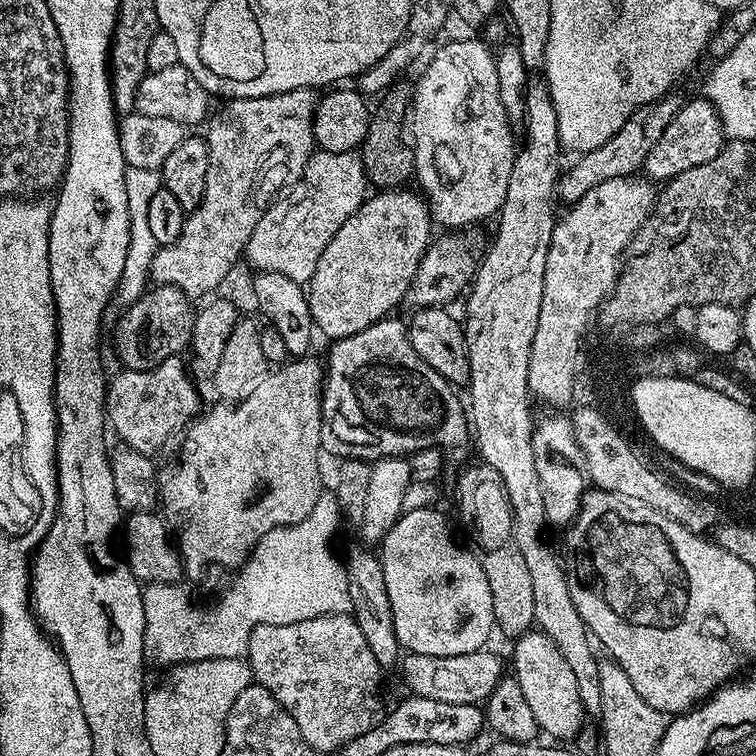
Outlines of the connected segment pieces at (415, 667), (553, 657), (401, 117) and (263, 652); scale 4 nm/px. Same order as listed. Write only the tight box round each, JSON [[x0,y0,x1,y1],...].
[[400,650,506,706],[510,630,586,742],[358,82,416,190],[246,612,386,754]]

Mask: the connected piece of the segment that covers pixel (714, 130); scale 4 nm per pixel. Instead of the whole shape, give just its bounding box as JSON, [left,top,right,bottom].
[643,98,726,181]

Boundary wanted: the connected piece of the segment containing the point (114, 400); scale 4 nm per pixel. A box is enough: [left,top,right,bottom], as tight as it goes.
[106,355,201,454]

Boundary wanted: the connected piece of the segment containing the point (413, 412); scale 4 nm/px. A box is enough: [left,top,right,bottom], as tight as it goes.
[320,318,470,462]

